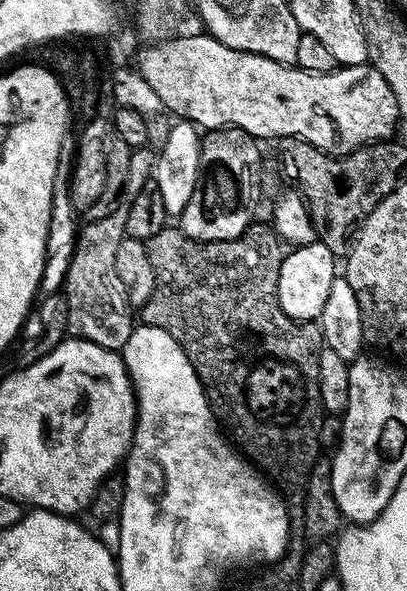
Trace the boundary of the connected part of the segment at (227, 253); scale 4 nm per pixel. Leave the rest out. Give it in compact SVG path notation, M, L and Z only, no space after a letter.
M173 224L166 225L164 230L155 232L155 236L151 236L149 241L145 243L147 260L151 260L151 264L155 268L155 292L151 292L151 300L147 300L147 304L140 307L139 318L144 325L163 328L167 332L171 332L171 336L175 336L175 340L181 345L183 352L187 352L187 356L199 376L205 395L209 398L209 407L213 409L218 423L222 427L226 424L235 424L235 428L228 430L230 435L247 428L249 422L257 422L257 434L253 434L253 450L248 454L248 457L266 475L273 474L274 479L272 478L272 481L282 491L297 490L297 492L301 492L307 486L309 473L312 472L313 465L319 459L319 428L323 417L321 397L319 396L319 352L323 348L323 339L321 327L316 321L294 322L283 312L277 295L283 243L272 229L266 228L264 230L263 227L257 225L251 224L239 237L222 242L200 242L194 238L188 238L182 230Z

